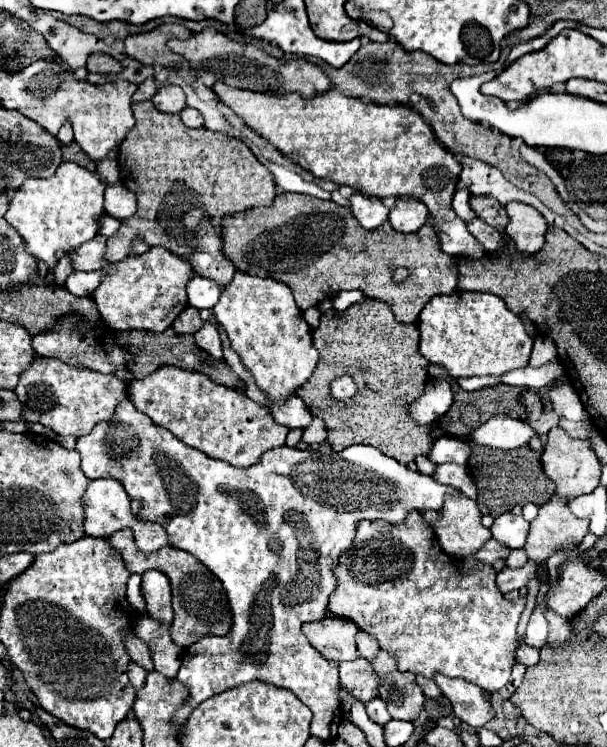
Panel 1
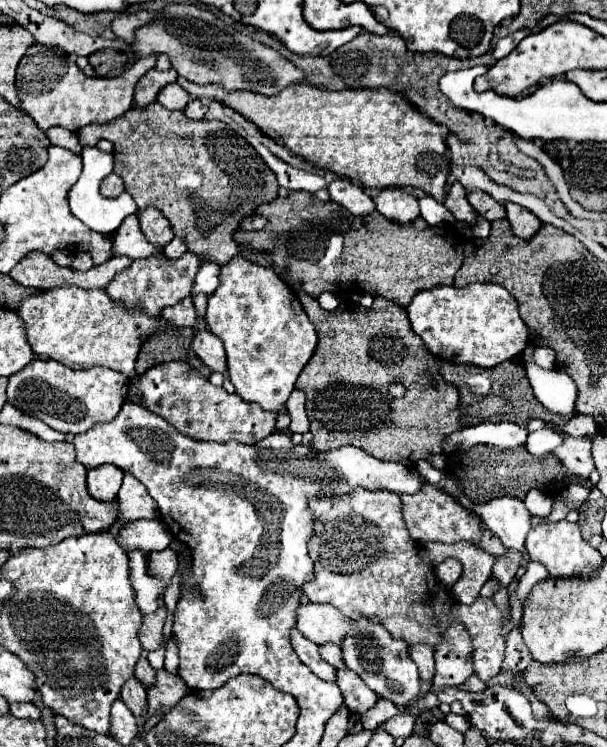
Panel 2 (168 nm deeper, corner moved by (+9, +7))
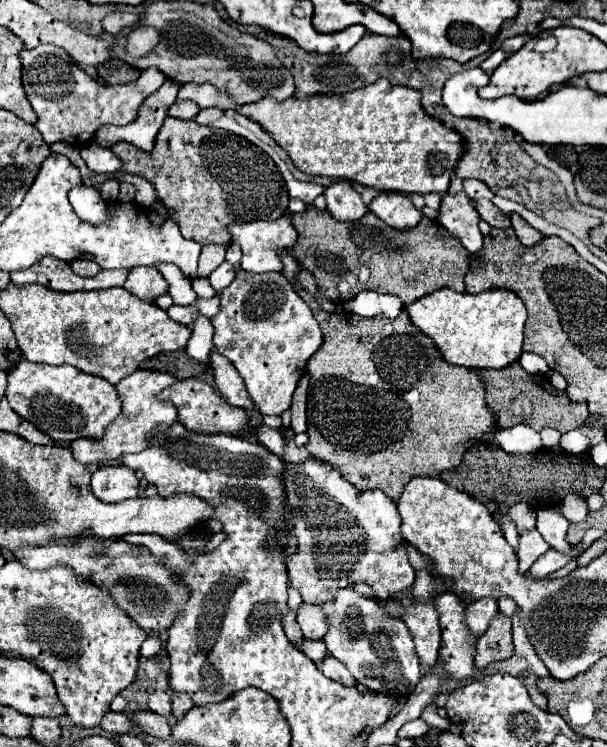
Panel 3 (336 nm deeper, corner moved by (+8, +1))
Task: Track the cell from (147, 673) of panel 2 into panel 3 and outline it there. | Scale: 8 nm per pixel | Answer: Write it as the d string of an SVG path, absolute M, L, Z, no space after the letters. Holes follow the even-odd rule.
M160 690L152 692L152 694L150 694L148 708L150 708L152 712L164 716L164 718L170 718L170 716L172 716L172 698L170 698L170 694L168 694L168 692L160 692Z

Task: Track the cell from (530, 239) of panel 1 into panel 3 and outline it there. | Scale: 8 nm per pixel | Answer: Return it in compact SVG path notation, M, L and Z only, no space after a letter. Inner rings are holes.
M512 214L510 218L512 218L512 228L516 230L518 240L520 240L524 246L534 246L534 244L538 244L538 242L542 240L540 232L538 232L538 230L534 230L532 226L528 226L520 216Z

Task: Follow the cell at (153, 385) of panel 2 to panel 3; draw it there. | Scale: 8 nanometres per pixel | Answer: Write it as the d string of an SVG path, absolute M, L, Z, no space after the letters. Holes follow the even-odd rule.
M186 378L186 380L176 382L168 390L160 392L158 398L172 402L178 408L178 422L184 424L192 432L238 434L240 428L248 428L248 416L244 414L244 410L230 406L220 394L216 394L216 390L210 384L206 384L202 380L196 380L196 378Z

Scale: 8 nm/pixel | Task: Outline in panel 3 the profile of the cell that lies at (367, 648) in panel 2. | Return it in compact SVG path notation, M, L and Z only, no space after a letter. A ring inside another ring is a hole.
M354 588L338 590L336 598L322 604L322 610L328 620L324 644L352 672L356 682L398 700L408 698L422 676L408 626L400 618L390 616L382 602L362 596Z

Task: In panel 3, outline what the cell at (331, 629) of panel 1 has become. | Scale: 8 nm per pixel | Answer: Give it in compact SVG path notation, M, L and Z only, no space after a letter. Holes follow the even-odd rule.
M300 604L298 608L298 624L302 628L304 638L308 640L322 640L328 624L326 624L326 616L322 612L320 606L312 606L312 604Z

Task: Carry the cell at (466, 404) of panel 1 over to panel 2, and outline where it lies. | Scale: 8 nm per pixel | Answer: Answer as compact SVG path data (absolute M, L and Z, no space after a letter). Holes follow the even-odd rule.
M445 360L440 362L440 373L445 382L453 384L459 390L459 420L463 426L477 426L483 422L515 422L525 424L529 418L541 418L545 424L563 426L569 418L549 412L543 404L537 402L533 396L531 384L525 376L523 364L517 360L507 360L493 368L475 368L471 364L449 364Z

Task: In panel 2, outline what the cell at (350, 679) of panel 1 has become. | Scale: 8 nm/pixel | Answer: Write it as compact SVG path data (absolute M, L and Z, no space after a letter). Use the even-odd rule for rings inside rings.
M323 644L323 646L319 646L319 654L323 656L323 660L325 662L329 662L331 666L335 666L337 670L341 668L347 668L347 666L343 666L343 654L341 654L341 646L337 646L337 644Z

